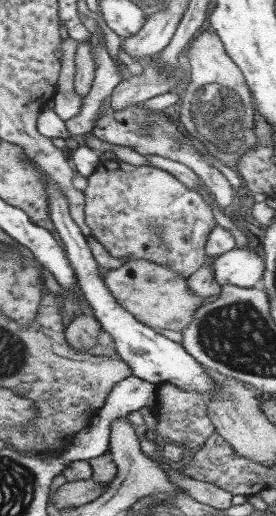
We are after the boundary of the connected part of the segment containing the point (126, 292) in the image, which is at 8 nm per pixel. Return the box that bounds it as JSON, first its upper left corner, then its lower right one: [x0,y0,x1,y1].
[98,260,203,332]

